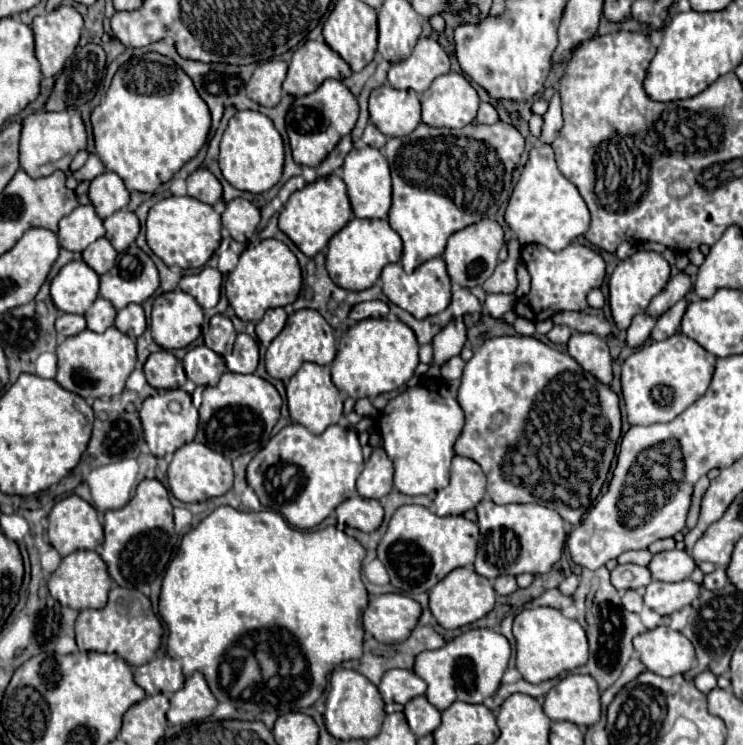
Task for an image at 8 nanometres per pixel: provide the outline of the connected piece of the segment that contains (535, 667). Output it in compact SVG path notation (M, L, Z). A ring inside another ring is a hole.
M539 606L519 612L513 620L513 636L517 642L515 664L523 680L527 680L529 684L539 684L557 678L559 674L579 668L587 662L585 630L577 620L565 618L557 608Z

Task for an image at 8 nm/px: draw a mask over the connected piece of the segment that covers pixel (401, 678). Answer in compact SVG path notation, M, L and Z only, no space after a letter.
M403 668L387 670L379 684L379 692L383 700L387 702L389 698L397 704L407 704L411 698L425 694L425 690L427 690L427 684L413 670L407 672Z

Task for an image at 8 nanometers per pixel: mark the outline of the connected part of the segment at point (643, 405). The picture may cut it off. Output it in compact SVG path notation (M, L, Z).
M677 332L663 342L645 342L623 362L621 386L629 424L671 422L689 404L701 398L711 382L715 356L689 336Z

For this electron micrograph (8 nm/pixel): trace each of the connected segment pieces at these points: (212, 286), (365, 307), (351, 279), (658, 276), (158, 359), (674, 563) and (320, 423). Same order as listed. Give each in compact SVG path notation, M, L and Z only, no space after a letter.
M205 266L197 274L185 274L179 288L191 294L203 308L213 308L219 302L221 292L221 272L217 268Z
M373 300L373 302L361 302L355 308L351 308L349 318L351 320L365 320L365 318L387 318L389 314L389 306L381 300Z
M353 218L327 244L327 272L331 280L345 290L371 288L377 282L383 266L399 262L399 258L401 258L401 238L389 226L387 220Z
M635 252L631 258L617 264L615 272L609 278L609 304L611 304L613 320L619 330L627 330L633 316L647 310L651 298L665 288L669 274L671 274L669 264L657 252Z
M161 350L161 352L153 352L145 366L143 366L145 378L153 388L159 390L169 390L169 388L181 388L187 380L185 370L181 360L177 360L171 352Z
M681 550L659 552L649 562L651 576L661 582L681 582L691 576L693 568L695 568L695 560Z
M303 364L297 374L287 382L287 406L291 420L305 426L313 434L321 434L327 426L337 424L343 416L343 400L339 398L339 390L335 386L327 386L323 380L323 366L319 364Z

